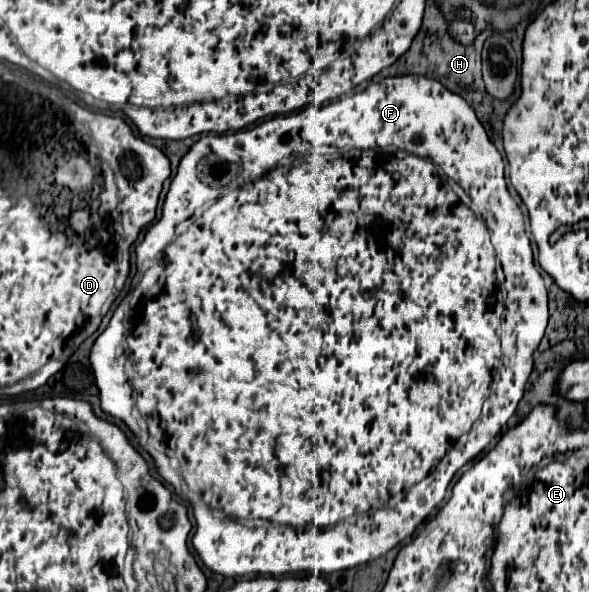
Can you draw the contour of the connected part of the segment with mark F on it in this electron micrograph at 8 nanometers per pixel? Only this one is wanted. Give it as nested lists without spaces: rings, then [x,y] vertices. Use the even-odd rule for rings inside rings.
[[[417,74],[389,76],[377,84],[369,84],[359,94],[341,98],[327,106],[309,104],[305,110],[301,110],[297,114],[275,116],[271,120],[257,124],[255,128],[249,128],[249,130],[239,130],[235,134],[201,136],[191,146],[191,150],[181,158],[181,162],[177,166],[177,174],[171,178],[171,186],[169,186],[165,202],[163,202],[161,218],[147,230],[143,242],[135,248],[135,254],[137,273],[131,282],[131,289],[134,289],[138,283],[139,286],[131,292],[131,308],[127,302],[120,303],[113,313],[109,326],[99,334],[99,338],[95,340],[95,344],[91,346],[91,352],[89,352],[89,364],[91,364],[93,376],[95,376],[95,384],[101,390],[101,394],[99,394],[101,410],[126,423],[133,434],[134,428],[137,429],[135,436],[140,446],[151,454],[158,474],[166,483],[174,487],[178,496],[180,496],[180,492],[195,494],[194,501],[186,501],[194,511],[197,525],[195,534],[193,534],[193,546],[195,546],[199,558],[203,560],[203,564],[209,570],[223,574],[223,576],[257,576],[257,574],[285,576],[291,572],[331,574],[337,570],[347,570],[347,568],[365,564],[369,560],[375,560],[375,558],[387,554],[397,544],[401,544],[405,538],[409,538],[417,530],[417,526],[421,522],[425,522],[425,518],[433,510],[437,510],[439,504],[445,500],[449,482],[455,476],[455,472],[461,466],[465,466],[467,462],[471,462],[477,454],[481,454],[487,448],[487,444],[509,422],[509,418],[515,414],[515,408],[523,396],[527,378],[533,370],[533,354],[539,348],[539,342],[545,334],[547,318],[549,318],[547,290],[545,290],[541,274],[537,272],[537,268],[533,264],[533,254],[531,254],[529,238],[525,232],[524,216],[521,214],[517,202],[511,198],[511,194],[507,190],[505,176],[503,176],[503,158],[501,158],[499,150],[489,140],[489,136],[487,136],[485,128],[481,126],[481,122],[477,120],[473,108],[459,94],[447,90],[437,80],[417,76]],[[453,184],[459,184],[461,190],[471,198],[473,208],[463,204],[461,196],[453,190]],[[135,406],[141,414],[141,419],[133,415]]]

